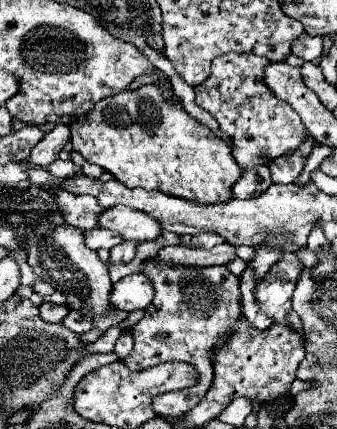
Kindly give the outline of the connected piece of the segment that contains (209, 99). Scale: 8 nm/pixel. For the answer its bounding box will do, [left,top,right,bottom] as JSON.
[194,56,310,170]

